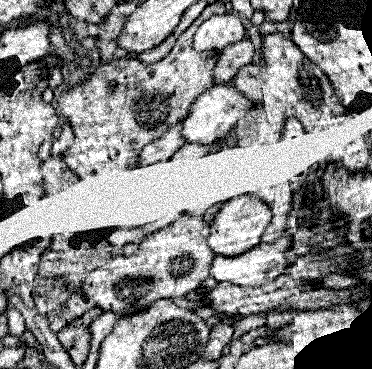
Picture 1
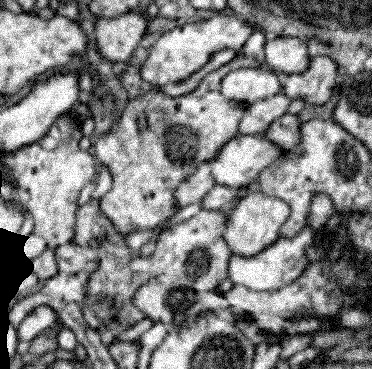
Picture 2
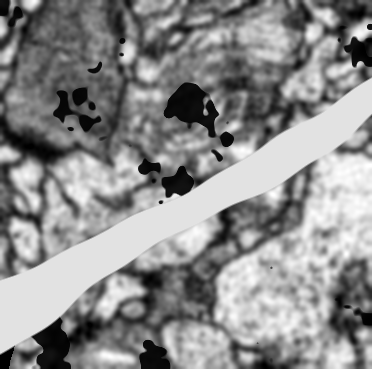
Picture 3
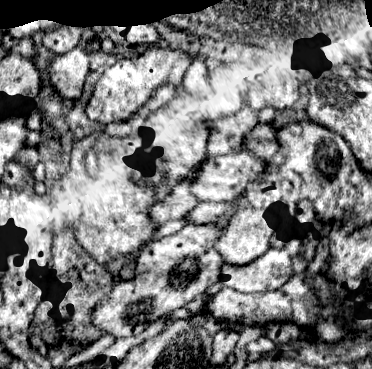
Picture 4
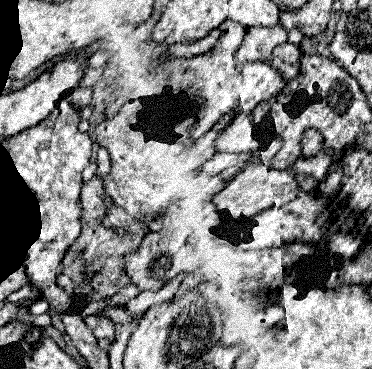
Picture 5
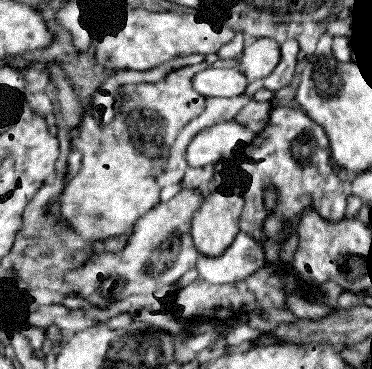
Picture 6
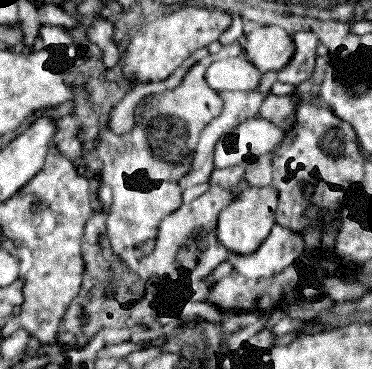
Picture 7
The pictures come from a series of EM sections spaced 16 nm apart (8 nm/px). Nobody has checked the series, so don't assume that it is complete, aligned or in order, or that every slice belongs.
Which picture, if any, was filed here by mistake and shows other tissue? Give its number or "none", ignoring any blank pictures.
3

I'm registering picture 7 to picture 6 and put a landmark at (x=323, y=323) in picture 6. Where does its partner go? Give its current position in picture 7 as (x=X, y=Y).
(x=362, y=303)

